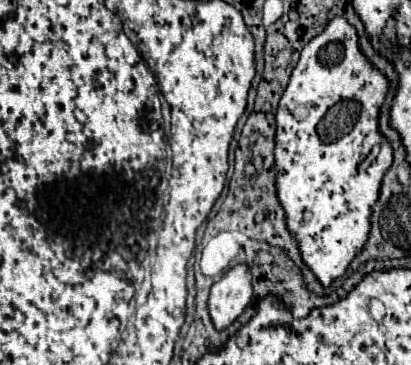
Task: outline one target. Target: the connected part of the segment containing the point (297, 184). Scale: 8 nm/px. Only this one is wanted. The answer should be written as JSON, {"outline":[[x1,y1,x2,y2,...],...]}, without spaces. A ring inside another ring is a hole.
{"outline":[[335,16,325,30,303,48,277,108,277,196,281,198,289,230,293,230,293,236,297,238,305,264,315,272,323,286,329,286,335,278,345,274,369,236,371,206,377,200,381,180,393,162,393,148,379,132,379,112,387,90,389,80,363,54,357,28,343,16],[375,148,379,148,375,160,365,160]]}

